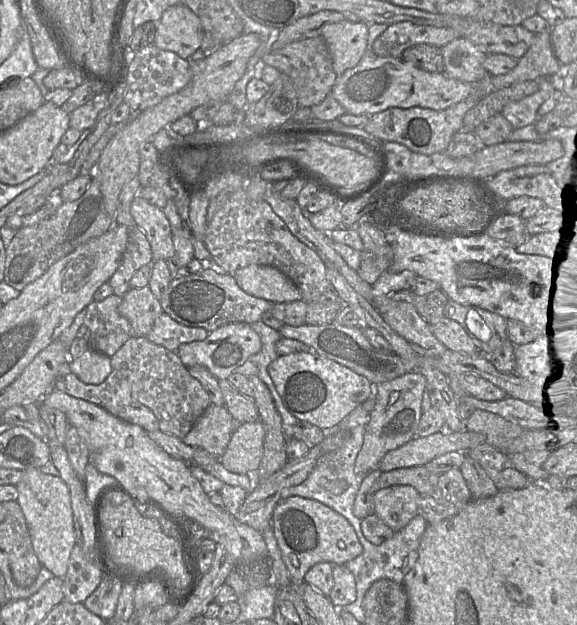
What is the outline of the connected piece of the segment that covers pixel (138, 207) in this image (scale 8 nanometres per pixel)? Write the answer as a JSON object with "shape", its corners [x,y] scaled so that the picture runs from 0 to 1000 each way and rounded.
{"shape":[[[234,314],[225,339],[234,358],[251,373],[265,416],[289,416],[302,408],[298,363],[282,336]]]}

